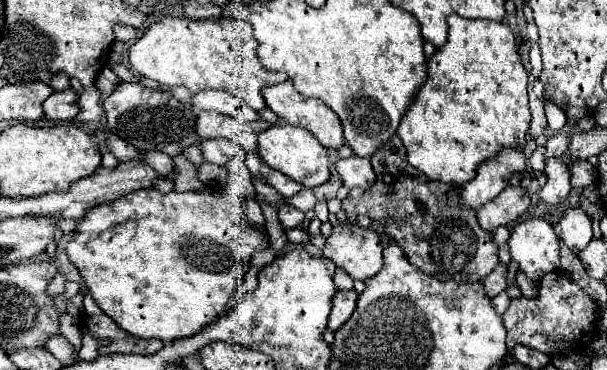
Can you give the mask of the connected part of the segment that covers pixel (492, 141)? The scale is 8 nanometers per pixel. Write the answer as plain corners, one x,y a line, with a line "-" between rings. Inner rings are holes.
450,16
448,18
448,24
450,24
450,30
448,30
448,42
446,46
442,46
440,50
436,50
436,54
428,60
428,80
426,84
422,86
422,90
418,90
410,110
402,116
400,120
400,126
398,126
398,136
402,140
402,144
406,146
406,152
408,152
408,162
422,170
430,180
438,180
438,182
444,182
444,184
466,184
474,178
478,166
486,160
494,160
500,150
504,148
524,148
526,144
526,132
530,128
530,108
528,108
528,74
526,74
526,68
520,60
520,54
516,50
516,40
514,40
514,34
512,30
504,24
504,22
492,22
492,20
468,20
468,18
460,18
460,16

